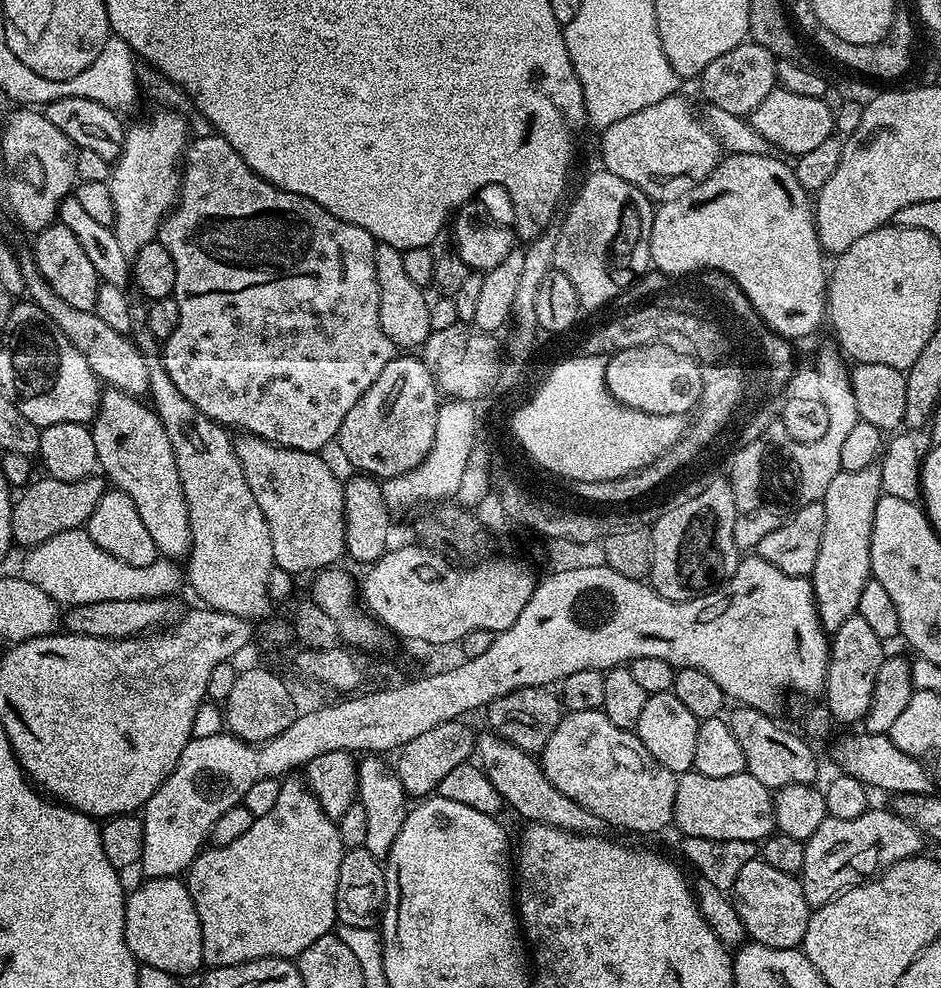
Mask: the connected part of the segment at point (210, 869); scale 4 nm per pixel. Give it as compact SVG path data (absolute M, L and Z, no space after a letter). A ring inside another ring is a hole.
M285 779L278 790L274 810L255 817L250 830L234 838L234 842L205 847L188 868L186 883L202 926L204 964L221 968L267 956L298 958L310 942L329 935L338 924L338 870L345 851L336 821L325 814L303 779Z

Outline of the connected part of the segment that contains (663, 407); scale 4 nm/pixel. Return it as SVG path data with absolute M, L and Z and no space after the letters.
M666 345L634 346L630 350L613 352L606 360L606 386L608 393L628 408L642 410L646 414L662 414L663 416L685 417L695 409L702 392L702 374L699 363L691 356L675 353Z

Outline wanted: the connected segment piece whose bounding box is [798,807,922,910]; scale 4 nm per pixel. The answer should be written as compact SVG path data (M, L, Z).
M887 807L875 808L858 814L858 818L828 815L822 826L804 841L804 861L798 879L809 909L821 908L848 888L879 877L891 864L921 855L921 832Z

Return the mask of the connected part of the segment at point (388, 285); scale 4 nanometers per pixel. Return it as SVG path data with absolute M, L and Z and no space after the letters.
M377 243L374 270L378 278L378 322L386 338L390 338L390 342L394 342L397 349L419 349L433 332L430 326L430 314L433 309L430 307L430 300L428 304L427 298L424 297L425 289L418 287L406 274L401 249L389 244Z

